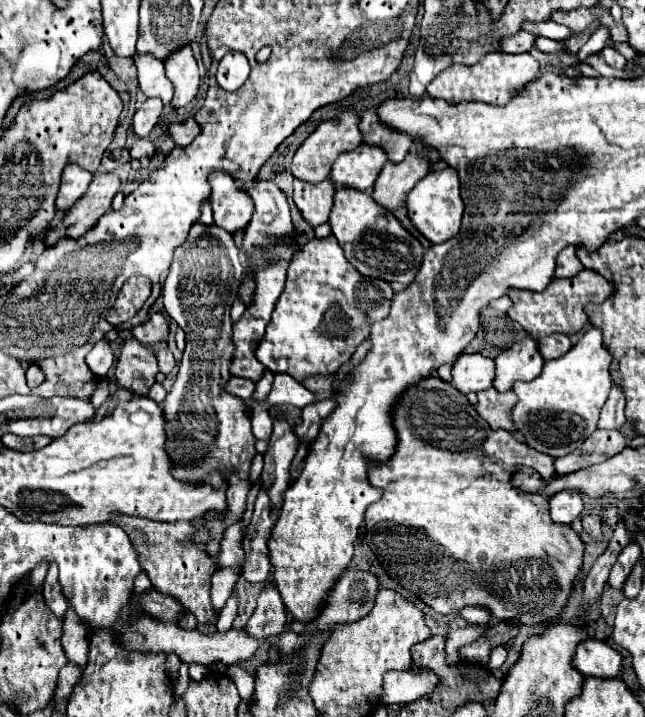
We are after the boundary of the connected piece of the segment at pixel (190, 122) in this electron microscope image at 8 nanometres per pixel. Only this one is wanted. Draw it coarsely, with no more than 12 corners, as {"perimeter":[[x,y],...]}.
{"perimeter":[[194,117],[182,123],[170,119],[168,129],[176,145],[186,145],[196,137],[200,125]]}

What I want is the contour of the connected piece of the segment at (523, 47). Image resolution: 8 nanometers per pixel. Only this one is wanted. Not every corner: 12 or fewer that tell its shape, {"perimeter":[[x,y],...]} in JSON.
{"perimeter":[[532,33],[502,39],[500,51],[528,53],[536,43]]}

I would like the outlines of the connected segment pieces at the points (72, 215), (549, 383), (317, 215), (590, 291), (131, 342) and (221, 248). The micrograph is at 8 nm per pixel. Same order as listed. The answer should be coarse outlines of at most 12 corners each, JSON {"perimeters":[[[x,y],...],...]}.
{"perimeters":[[[96,173],[86,195],[42,235],[48,245],[82,237],[120,189],[114,173]],[[592,327],[514,385],[514,435],[550,457],[596,431],[612,355]],[[294,179],[294,203],[312,227],[328,221],[336,187]],[[600,273],[510,289],[508,317],[534,339],[578,333],[586,303],[612,293]],[[126,339],[116,383],[146,395],[156,381],[156,355]],[[192,225],[162,287],[186,351],[164,401],[176,477],[228,477],[216,559],[256,453],[232,377],[232,235]]]}

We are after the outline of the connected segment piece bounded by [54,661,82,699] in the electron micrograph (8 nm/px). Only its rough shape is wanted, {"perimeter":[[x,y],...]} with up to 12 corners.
{"perimeter":[[68,661],[58,677],[56,697],[70,695],[82,669]]}

